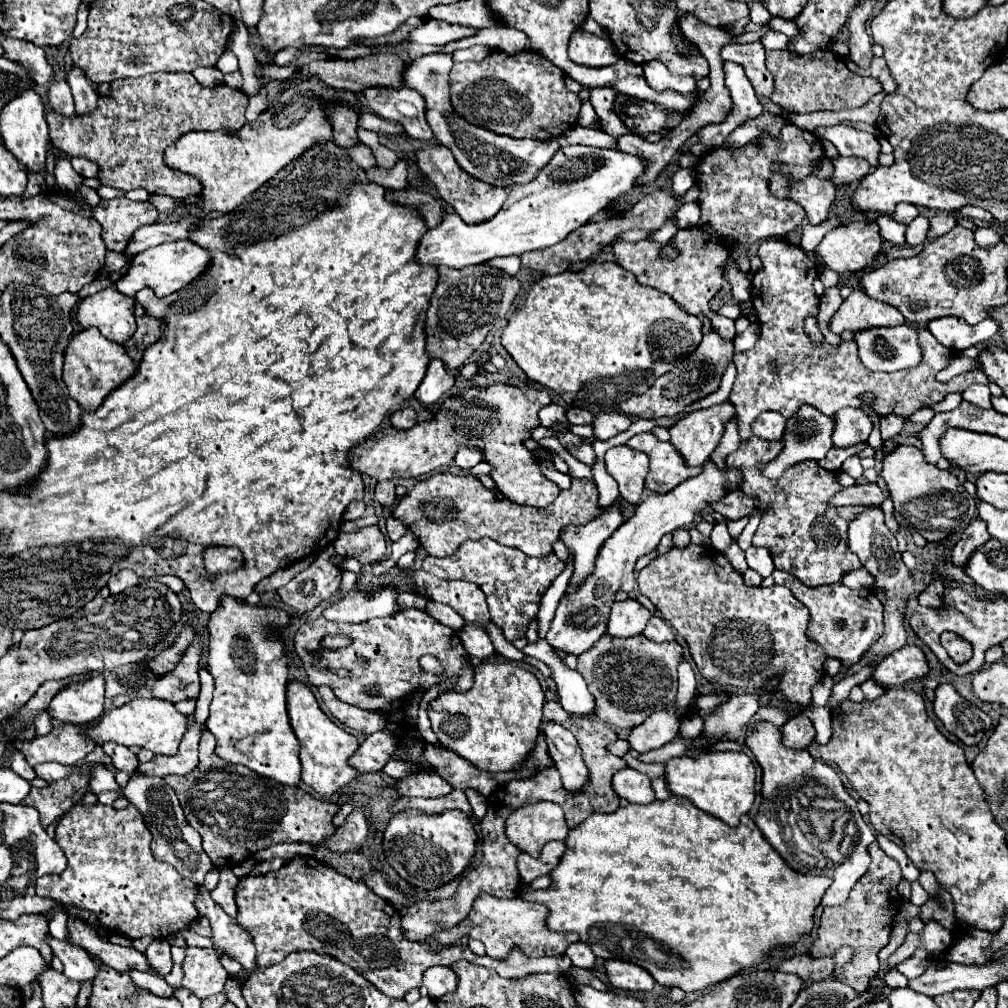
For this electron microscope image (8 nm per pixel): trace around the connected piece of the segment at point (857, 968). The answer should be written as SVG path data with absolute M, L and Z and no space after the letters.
M877 842L869 846L871 864L865 876L853 886L849 898L841 906L825 908L819 926L815 930L815 938L811 938L811 954L815 958L833 956L839 948L853 948L853 960L839 968L833 976L843 984L849 984L853 990L863 992L869 986L869 980L879 974L879 958L877 952L887 944L889 932L893 926L893 918L901 908L901 896L897 894L897 884L901 880L901 866L895 858L889 858Z

